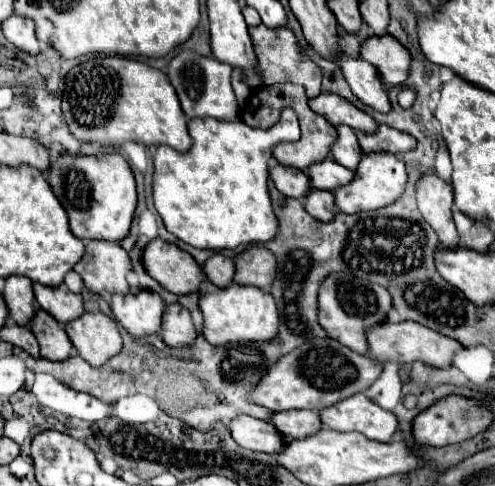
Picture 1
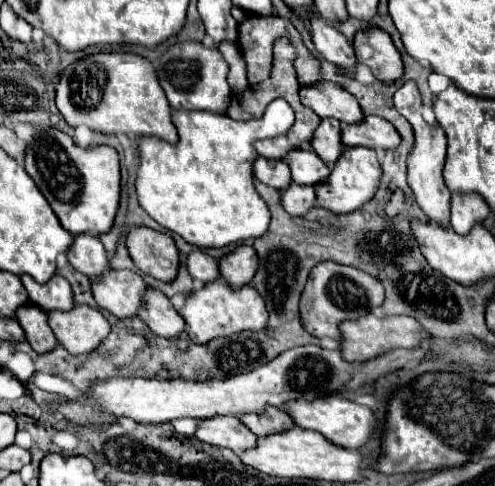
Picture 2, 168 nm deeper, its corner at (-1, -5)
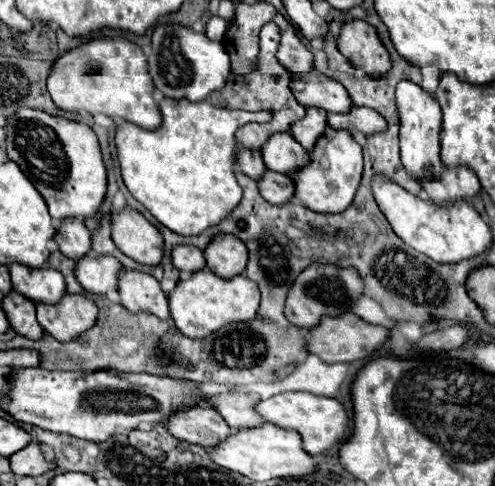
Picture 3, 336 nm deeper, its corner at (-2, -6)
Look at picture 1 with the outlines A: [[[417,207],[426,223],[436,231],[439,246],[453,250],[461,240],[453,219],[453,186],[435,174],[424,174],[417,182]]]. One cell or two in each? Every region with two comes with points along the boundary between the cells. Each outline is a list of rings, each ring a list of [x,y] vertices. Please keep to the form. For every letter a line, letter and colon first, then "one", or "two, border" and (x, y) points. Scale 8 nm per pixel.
A: one

